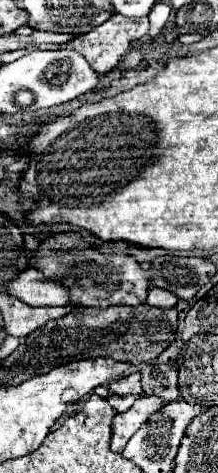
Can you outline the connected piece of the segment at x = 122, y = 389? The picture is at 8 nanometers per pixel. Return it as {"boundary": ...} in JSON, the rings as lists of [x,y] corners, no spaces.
{"boundary":[[[131,373],[129,377],[111,381],[109,383],[109,389],[115,395],[135,395],[135,397],[141,397],[143,395],[143,389],[141,389],[139,379],[141,379],[141,373]]]}

